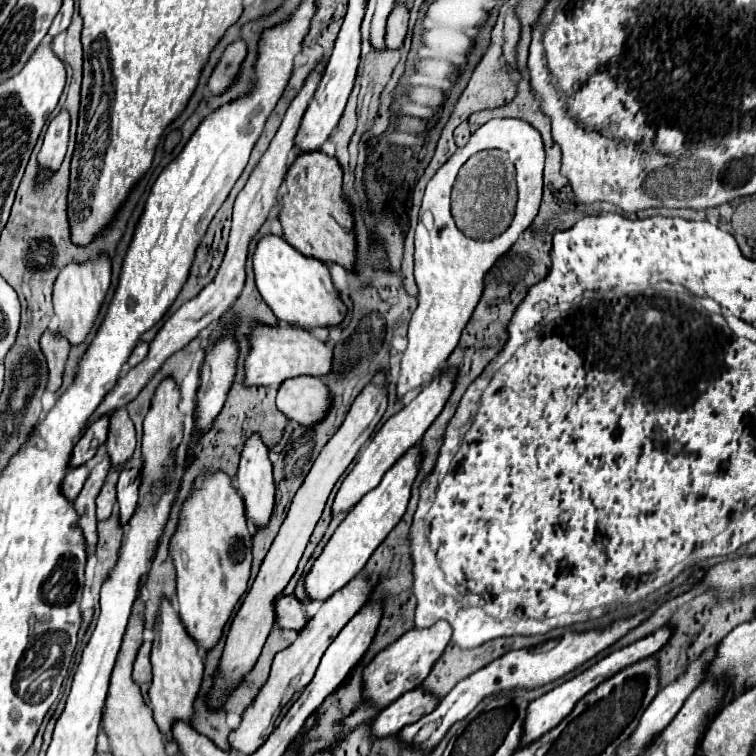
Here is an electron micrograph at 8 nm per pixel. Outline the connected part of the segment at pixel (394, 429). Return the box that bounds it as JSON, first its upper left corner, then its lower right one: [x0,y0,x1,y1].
[332,371,454,515]

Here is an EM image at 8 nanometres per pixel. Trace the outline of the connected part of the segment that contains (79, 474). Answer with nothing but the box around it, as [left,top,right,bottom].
[62,465,90,501]

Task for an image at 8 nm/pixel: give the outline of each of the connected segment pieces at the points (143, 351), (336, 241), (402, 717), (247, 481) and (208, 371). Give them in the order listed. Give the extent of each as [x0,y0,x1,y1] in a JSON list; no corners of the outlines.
[[128,341,148,367],[280,151,354,269],[370,689,438,739],[238,435,274,527],[198,333,236,431]]

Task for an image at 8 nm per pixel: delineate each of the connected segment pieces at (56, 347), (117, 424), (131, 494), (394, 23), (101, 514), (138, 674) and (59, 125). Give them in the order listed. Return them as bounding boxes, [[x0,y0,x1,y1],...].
[[40,327,70,391],[106,409,136,467],[118,469,140,525],[386,3,408,49],[96,475,116,521],[132,635,152,685],[38,109,70,171]]

